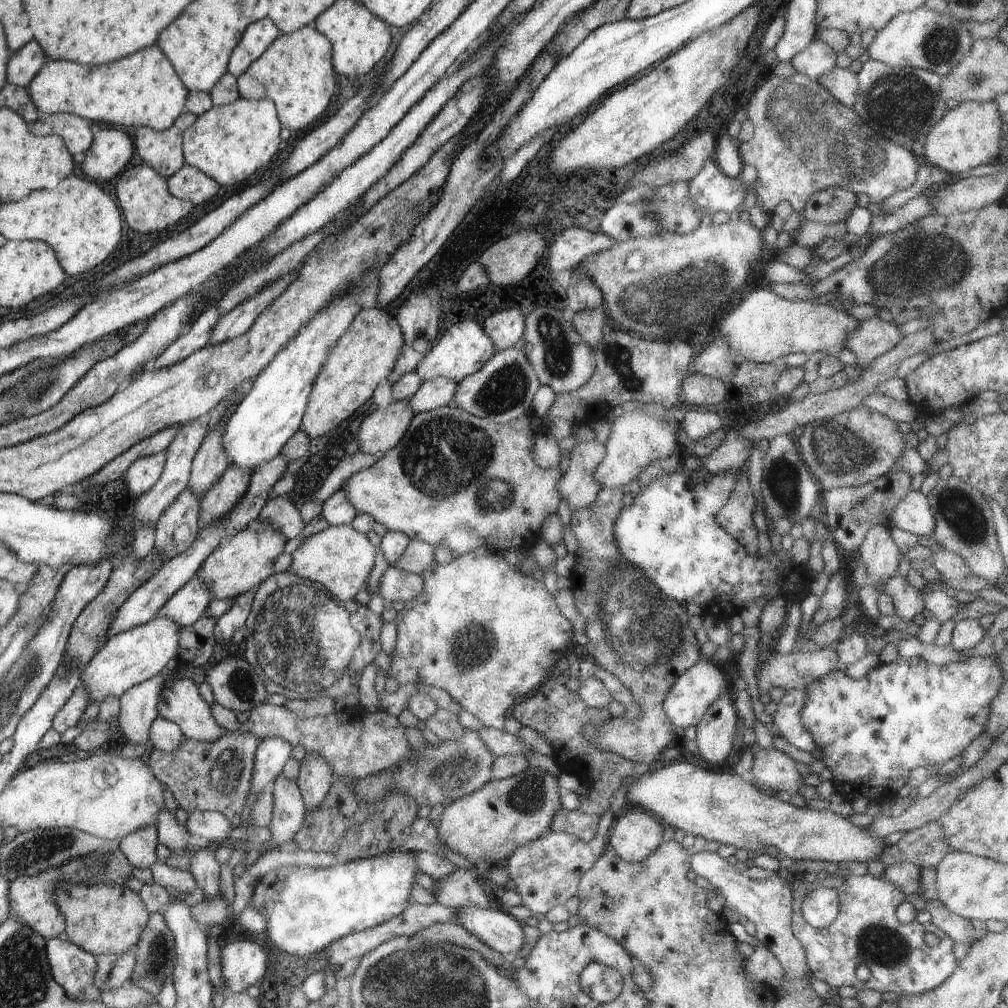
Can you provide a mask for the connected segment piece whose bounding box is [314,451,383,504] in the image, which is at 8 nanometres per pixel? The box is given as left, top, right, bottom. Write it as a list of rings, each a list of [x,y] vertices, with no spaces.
[[[362,451],[343,455],[338,466],[327,476],[323,485],[315,492],[315,501],[318,502],[318,504],[323,504],[326,499],[341,489],[342,485],[353,474],[370,468],[382,455],[383,453],[371,455]]]

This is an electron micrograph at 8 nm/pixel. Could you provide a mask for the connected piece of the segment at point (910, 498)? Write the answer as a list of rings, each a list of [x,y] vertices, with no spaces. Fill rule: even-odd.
[[[910,491],[900,502],[895,503],[891,524],[917,537],[933,536],[935,518],[928,496],[920,491]]]

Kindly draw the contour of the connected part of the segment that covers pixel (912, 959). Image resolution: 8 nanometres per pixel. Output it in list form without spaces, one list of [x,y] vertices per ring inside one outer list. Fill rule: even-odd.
[[[802,874],[792,875],[790,879],[793,892],[793,933],[804,947],[811,973],[828,986],[852,986],[860,991],[870,989],[879,993],[894,992],[900,997],[917,995],[940,986],[957,967],[955,942],[940,927],[931,922],[921,924],[916,920],[901,923],[896,917],[896,908],[902,902],[910,902],[917,912],[923,909],[928,902],[924,897],[918,894],[905,895],[886,879],[869,874],[847,874],[842,877],[829,874],[824,879],[816,878],[812,883],[803,884],[801,880]],[[822,887],[837,892],[839,913],[830,926],[817,929],[804,920],[801,906],[808,893]],[[926,934],[938,936],[938,946],[930,948],[924,944],[923,936]],[[859,965],[870,969],[868,980],[858,979],[856,967]]]

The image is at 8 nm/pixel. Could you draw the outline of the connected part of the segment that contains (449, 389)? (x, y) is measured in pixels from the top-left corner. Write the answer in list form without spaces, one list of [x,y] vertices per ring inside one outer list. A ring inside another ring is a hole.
[[[436,377],[424,381],[420,388],[409,399],[410,408],[416,413],[427,413],[450,404],[459,389],[455,383],[446,377]]]

